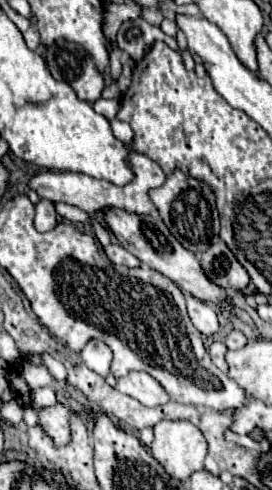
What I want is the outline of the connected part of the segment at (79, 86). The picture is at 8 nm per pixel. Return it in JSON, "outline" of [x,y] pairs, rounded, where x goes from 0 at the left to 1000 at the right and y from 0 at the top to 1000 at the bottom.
{"outline":[[[213,82],[176,98],[169,127],[184,151],[221,167],[250,167],[294,204],[338,212],[375,196],[382,159],[301,94]]]}

